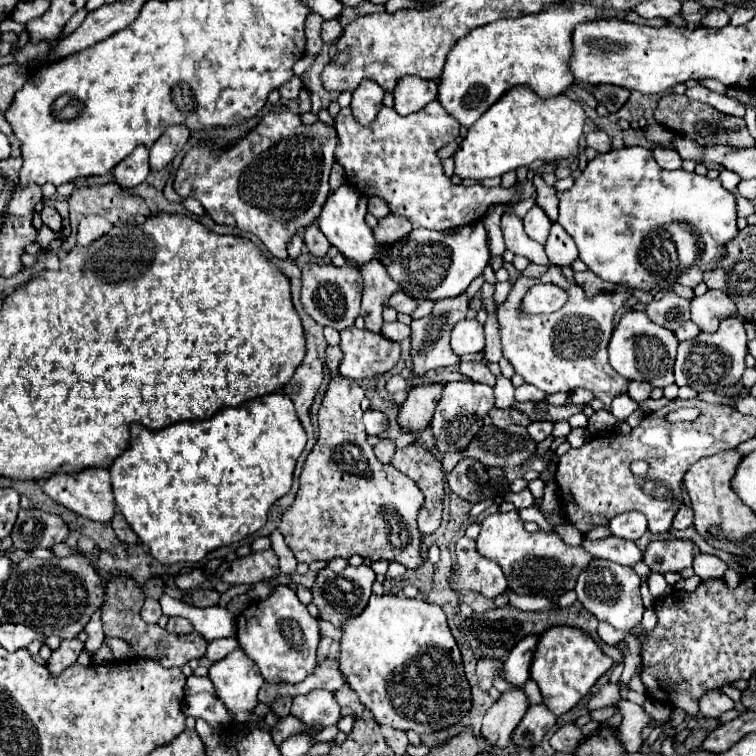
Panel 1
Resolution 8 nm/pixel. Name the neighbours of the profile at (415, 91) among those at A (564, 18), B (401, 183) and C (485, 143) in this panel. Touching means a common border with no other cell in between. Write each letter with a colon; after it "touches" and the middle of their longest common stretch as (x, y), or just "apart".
A: touches (437, 89)
B: touches (413, 112)
C: apart

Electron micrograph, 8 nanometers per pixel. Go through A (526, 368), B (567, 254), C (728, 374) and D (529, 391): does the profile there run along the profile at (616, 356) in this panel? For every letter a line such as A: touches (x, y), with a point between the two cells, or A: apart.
A: touches (608, 358)
B: apart
C: touches (674, 362)
D: apart

